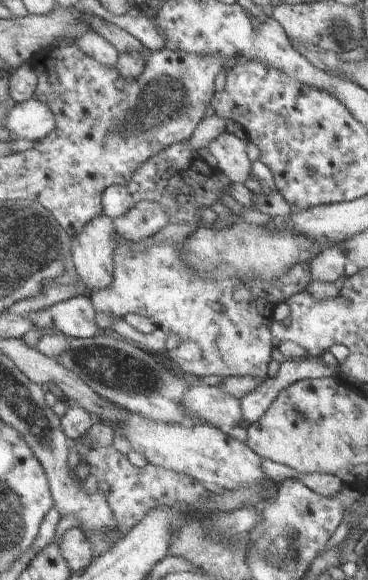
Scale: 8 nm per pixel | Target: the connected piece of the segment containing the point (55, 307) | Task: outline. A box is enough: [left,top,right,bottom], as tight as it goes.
[25,295,102,339]

